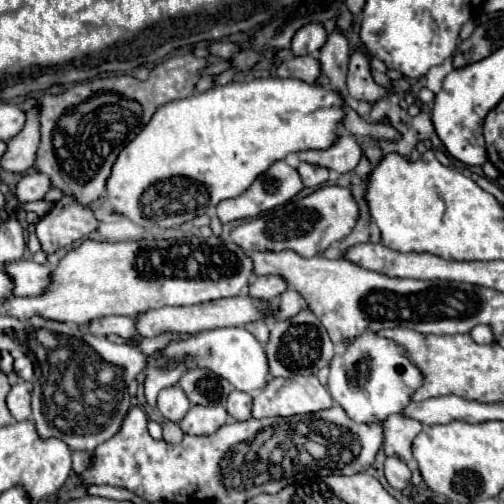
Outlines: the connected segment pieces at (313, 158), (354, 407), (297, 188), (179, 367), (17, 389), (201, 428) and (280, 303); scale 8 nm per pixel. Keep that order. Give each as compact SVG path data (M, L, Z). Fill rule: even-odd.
M339 136L337 142L327 150L303 150L299 152L299 160L315 166L323 166L327 170L335 170L337 174L351 172L361 160L361 148L353 140L353 136Z
M365 330L345 348L341 356L331 360L331 374L327 388L337 404L343 406L347 416L355 422L385 422L391 414L403 412L411 402L411 394L421 388L423 372L407 358L407 350L395 340L383 338L373 330ZM339 380L341 386L335 386Z
M277 160L265 174L261 174L251 186L249 190L245 190L241 196L237 198L229 198L229 200L223 200L221 204L217 204L217 216L223 224L227 222L233 222L233 220L243 220L243 218L253 218L265 210L271 210L287 200L291 200L295 194L299 194L303 190L303 182L301 182L301 176L295 168L291 168L285 160Z
M215 328L209 332L199 332L183 342L171 342L165 350L149 356L145 374L145 398L149 406L155 406L157 388L167 388L171 382L179 382L185 368L209 368L217 376L229 380L241 392L255 392L267 384L269 364L263 344L245 328Z
M19 382L11 388L7 396L7 406L15 420L27 420L31 418L31 382Z
M191 406L187 416L179 422L185 434L209 436L217 432L227 422L227 412L223 406Z
M287 290L277 298L277 312L271 316L271 320L289 320L303 308L307 308L307 304L301 300L301 294Z

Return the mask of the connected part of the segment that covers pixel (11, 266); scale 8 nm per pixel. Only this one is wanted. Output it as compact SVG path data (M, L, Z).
M17 260L3 264L1 268L13 280L15 296L37 296L37 292L45 292L45 284L49 284L49 268L37 264L33 260Z

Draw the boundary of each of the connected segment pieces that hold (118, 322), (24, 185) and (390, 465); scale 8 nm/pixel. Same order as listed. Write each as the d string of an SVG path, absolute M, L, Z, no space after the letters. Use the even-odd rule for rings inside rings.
M107 316L107 318L101 318L101 320L93 320L93 324L89 324L89 330L95 336L117 334L131 344L141 340L137 326L135 326L135 318L129 318L129 316Z
M43 172L25 174L17 184L17 198L21 202L35 202L41 200L51 190L51 178Z
M387 456L385 458L385 478L387 478L391 488L405 490L409 486L409 482L411 482L411 470L397 456Z

